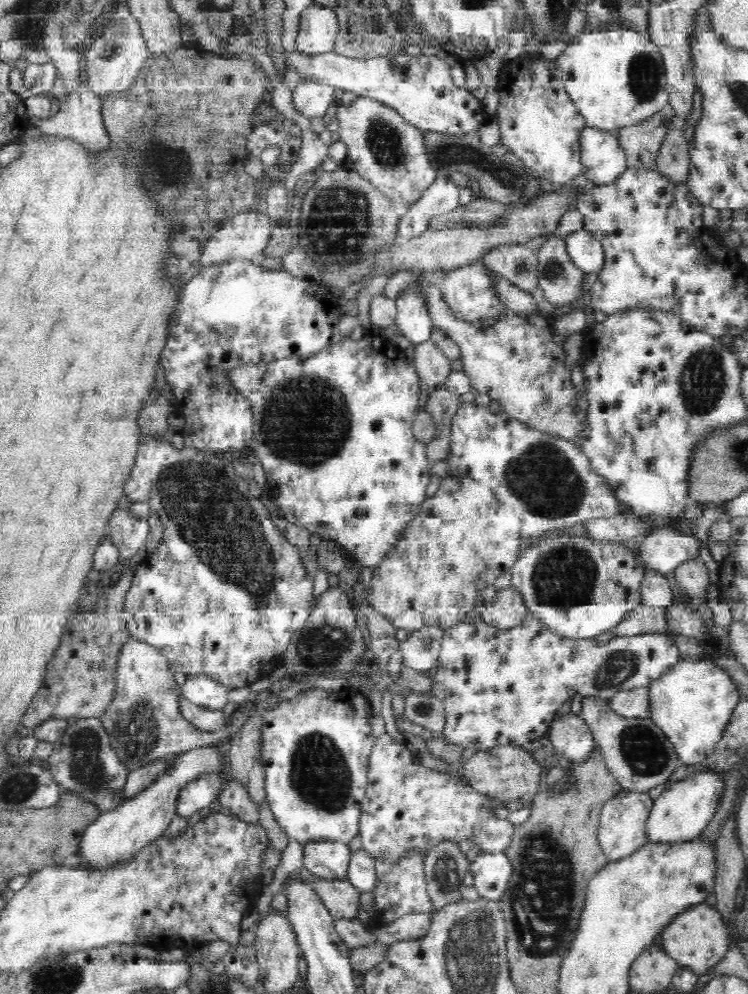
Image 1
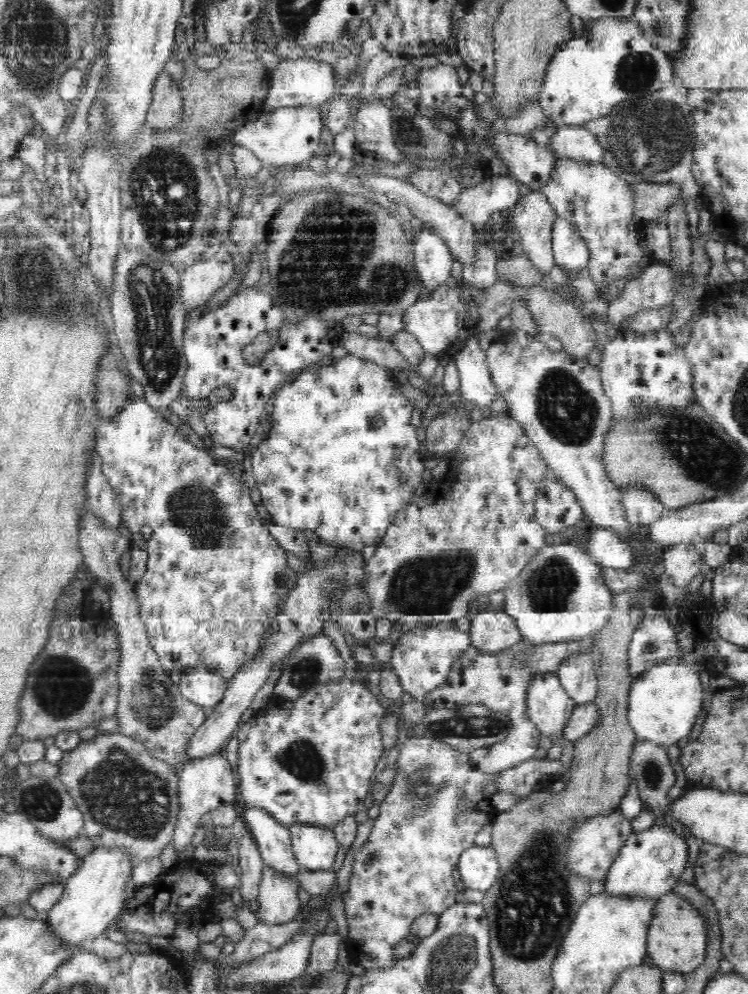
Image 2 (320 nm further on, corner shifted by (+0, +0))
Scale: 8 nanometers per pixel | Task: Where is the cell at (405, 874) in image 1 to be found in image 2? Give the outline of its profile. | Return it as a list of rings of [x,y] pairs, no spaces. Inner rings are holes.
[[[408,735],[397,758],[397,765],[398,776],[381,803],[371,833],[352,858],[352,878],[343,899],[349,926],[346,940],[349,956],[367,970],[386,967],[395,960],[392,946],[410,934],[410,926],[418,916],[440,914],[452,906],[457,892],[457,883],[452,877],[454,866],[457,866],[462,852],[475,845],[478,830],[482,824],[490,822],[494,811],[488,797],[482,792],[484,785],[492,783],[492,773],[470,769],[468,753],[432,737]]]

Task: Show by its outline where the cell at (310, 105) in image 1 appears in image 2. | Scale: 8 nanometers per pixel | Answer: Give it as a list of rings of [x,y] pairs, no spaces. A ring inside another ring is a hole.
[[[320,105],[286,106],[272,111],[261,111],[254,124],[241,126],[231,137],[231,145],[242,145],[273,167],[286,164],[301,166],[312,156],[319,145],[322,130]]]

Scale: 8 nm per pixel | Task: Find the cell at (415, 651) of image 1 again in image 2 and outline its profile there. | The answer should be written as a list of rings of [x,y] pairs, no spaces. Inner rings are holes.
[[[453,623],[412,629],[403,633],[403,637],[394,644],[390,662],[405,692],[410,693],[417,700],[428,690],[444,682],[444,676],[452,669],[453,659],[458,651],[468,646],[468,642],[471,642],[468,633],[460,631]]]

